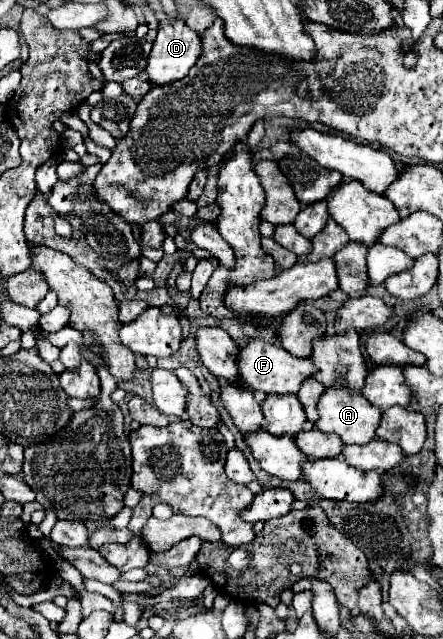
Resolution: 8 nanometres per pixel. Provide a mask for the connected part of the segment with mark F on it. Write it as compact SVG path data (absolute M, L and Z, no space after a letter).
M250 339L248 341L248 345L240 351L238 369L240 369L242 381L252 391L262 391L266 395L270 395L270 393L296 395L300 385L302 385L302 381L306 381L306 379L310 379L314 375L312 359L298 359L298 357L290 355L284 347L264 343L262 339Z

